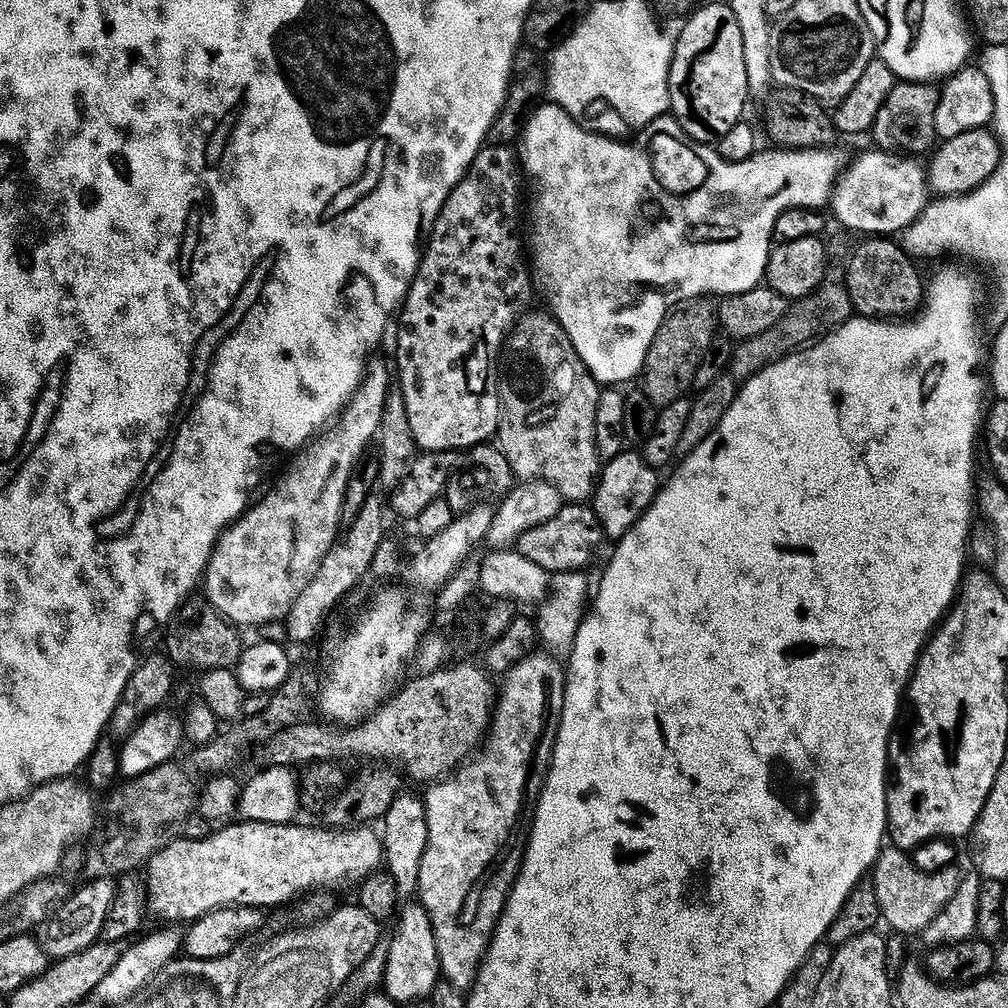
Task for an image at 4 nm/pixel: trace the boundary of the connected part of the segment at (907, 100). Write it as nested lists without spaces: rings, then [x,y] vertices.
[[[900,82],[886,98],[882,114],[878,114],[876,124],[870,133],[876,139],[875,147],[889,154],[903,154],[908,158],[923,157],[923,152],[931,153],[937,147],[936,111],[940,93],[928,82]]]

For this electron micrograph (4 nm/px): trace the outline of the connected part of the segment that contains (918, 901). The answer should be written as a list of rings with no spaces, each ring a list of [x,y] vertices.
[[[895,846],[885,847],[880,853],[876,867],[871,873],[871,883],[876,886],[878,906],[883,923],[889,924],[896,932],[912,936],[922,934],[950,906],[962,879],[959,867],[953,866],[932,875],[924,875],[913,864],[913,857]]]

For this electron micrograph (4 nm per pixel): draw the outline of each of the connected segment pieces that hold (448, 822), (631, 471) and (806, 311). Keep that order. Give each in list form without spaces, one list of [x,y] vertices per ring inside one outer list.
[[[537,650],[532,655],[527,656],[514,670],[510,670],[503,677],[504,685],[500,688],[500,701],[496,704],[496,721],[492,724],[492,733],[487,733],[486,743],[481,747],[478,755],[469,760],[455,774],[439,781],[435,786],[427,789],[426,807],[428,809],[428,845],[426,854],[422,854],[420,863],[420,886],[418,889],[418,900],[425,912],[428,914],[428,921],[432,923],[432,929],[436,935],[436,945],[438,946],[438,958],[440,959],[440,971],[443,979],[451,988],[455,988],[461,994],[468,994],[476,987],[476,979],[480,973],[480,966],[488,948],[492,944],[492,938],[496,934],[496,928],[500,925],[500,917],[504,915],[504,908],[508,905],[508,895],[512,892],[512,886],[516,883],[516,877],[520,870],[520,865],[524,863],[524,848],[504,848],[512,840],[512,831],[516,828],[516,823],[520,820],[520,811],[524,808],[524,791],[528,788],[528,771],[532,768],[532,759],[536,756],[536,747],[540,744],[540,739],[544,736],[544,727],[548,724],[548,691],[551,688],[563,689],[566,683],[566,672],[558,665],[557,657],[544,650]]]
[[[625,450],[618,458],[607,461],[596,485],[596,517],[604,527],[605,537],[612,542],[619,542],[644,517],[662,487],[662,480],[656,477],[659,476],[657,469],[651,468],[639,451],[632,451]]]
[[[825,282],[812,295],[795,301],[789,307],[786,318],[782,318],[774,330],[766,330],[766,334],[758,334],[758,338],[739,341],[732,352],[731,375],[740,382],[754,378],[762,370],[782,362],[795,352],[805,352],[822,343],[829,334],[837,332],[846,321],[853,319],[853,316],[852,296],[847,287],[843,283]]]

